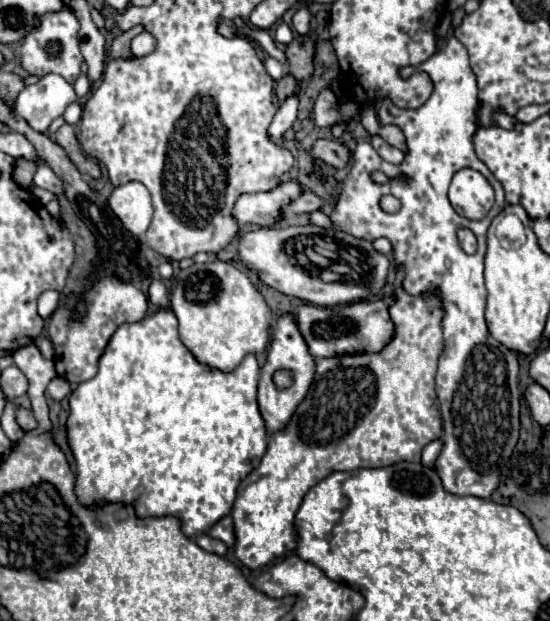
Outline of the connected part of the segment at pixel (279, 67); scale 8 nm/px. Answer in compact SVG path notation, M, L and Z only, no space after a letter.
M276 59L264 61L264 67L266 67L268 75L270 75L274 81L278 81L282 75L286 75L286 69L284 69L284 65L282 65L280 61L276 61Z

